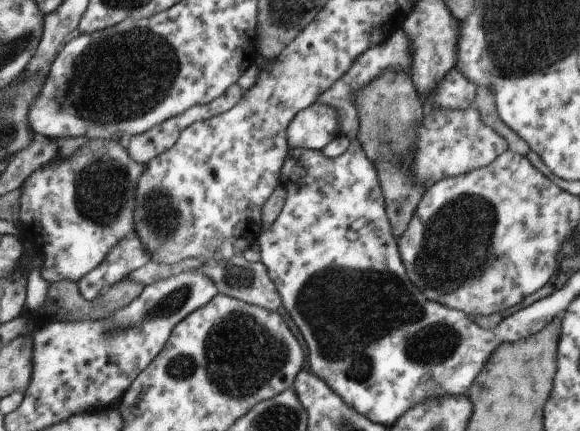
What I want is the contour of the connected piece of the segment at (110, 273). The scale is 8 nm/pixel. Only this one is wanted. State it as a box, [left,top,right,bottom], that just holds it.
[76,236,151,301]

